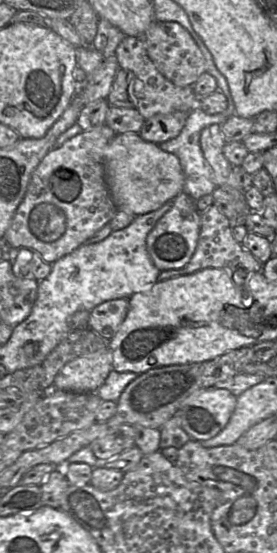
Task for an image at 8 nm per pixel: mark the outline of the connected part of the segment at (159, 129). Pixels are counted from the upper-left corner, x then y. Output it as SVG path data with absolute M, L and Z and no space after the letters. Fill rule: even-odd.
M176 111L171 114L156 114L145 120L139 136L146 142L161 144L176 138L185 126L189 112Z

